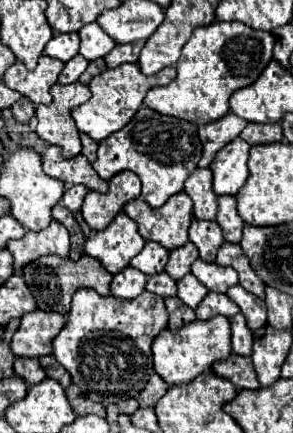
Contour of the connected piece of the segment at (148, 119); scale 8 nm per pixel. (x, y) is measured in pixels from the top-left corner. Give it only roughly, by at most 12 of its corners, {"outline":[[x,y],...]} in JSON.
{"outline":[[141,107],[93,169],[137,173],[161,207],[197,167],[195,123]]}

